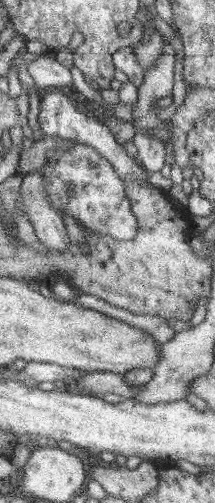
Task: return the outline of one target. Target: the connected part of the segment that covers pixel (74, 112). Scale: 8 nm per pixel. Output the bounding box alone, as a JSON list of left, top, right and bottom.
[37,89,152,186]

